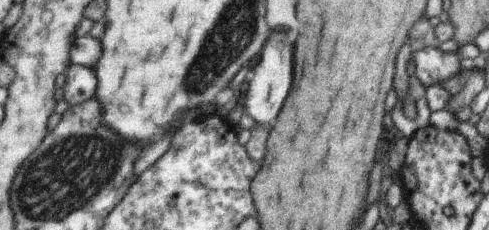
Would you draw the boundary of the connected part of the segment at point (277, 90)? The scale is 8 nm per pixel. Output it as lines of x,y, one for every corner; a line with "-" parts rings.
277,31
273,33
273,41
265,47
263,57
252,66
254,77
250,81
247,93
245,93
245,109
257,121
257,124
277,123
281,109
287,103
287,97
291,95
293,83
295,83
295,47
287,43
289,33

